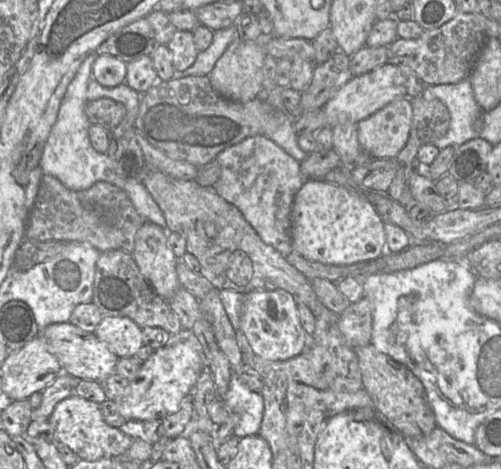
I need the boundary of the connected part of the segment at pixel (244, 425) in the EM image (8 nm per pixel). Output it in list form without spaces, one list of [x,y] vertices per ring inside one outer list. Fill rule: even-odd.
[[[232,373],[228,390],[220,398],[231,414],[239,415],[234,429],[234,436],[238,438],[258,434],[264,412],[263,397],[249,389],[246,376]]]

